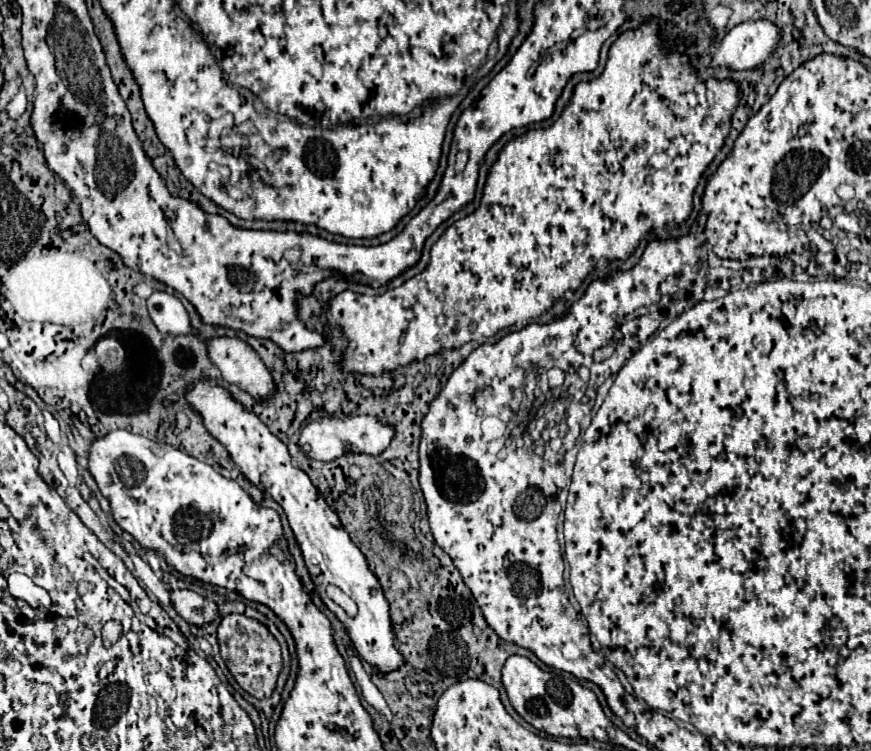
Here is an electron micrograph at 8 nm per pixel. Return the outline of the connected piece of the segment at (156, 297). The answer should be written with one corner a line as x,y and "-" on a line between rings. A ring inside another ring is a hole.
152,292
152,296
148,298
148,312
156,328
164,334
196,334
190,324
188,310
176,296
168,292

